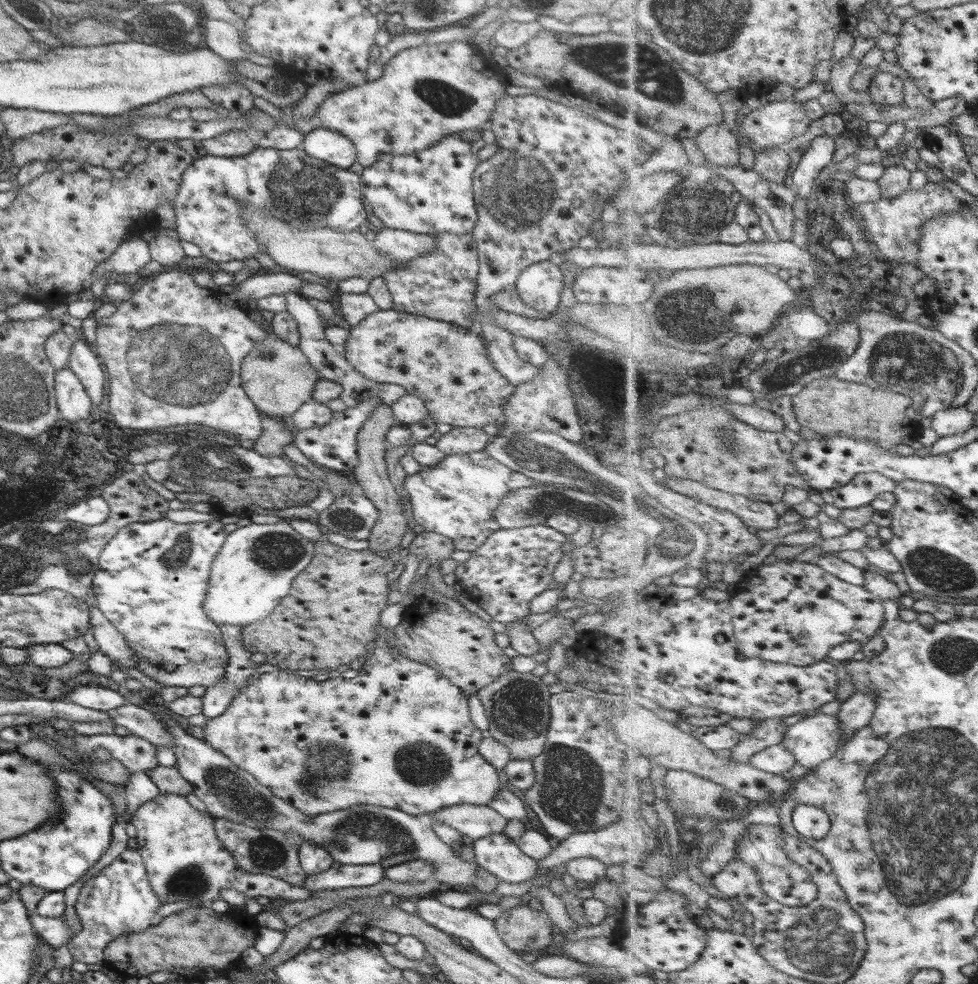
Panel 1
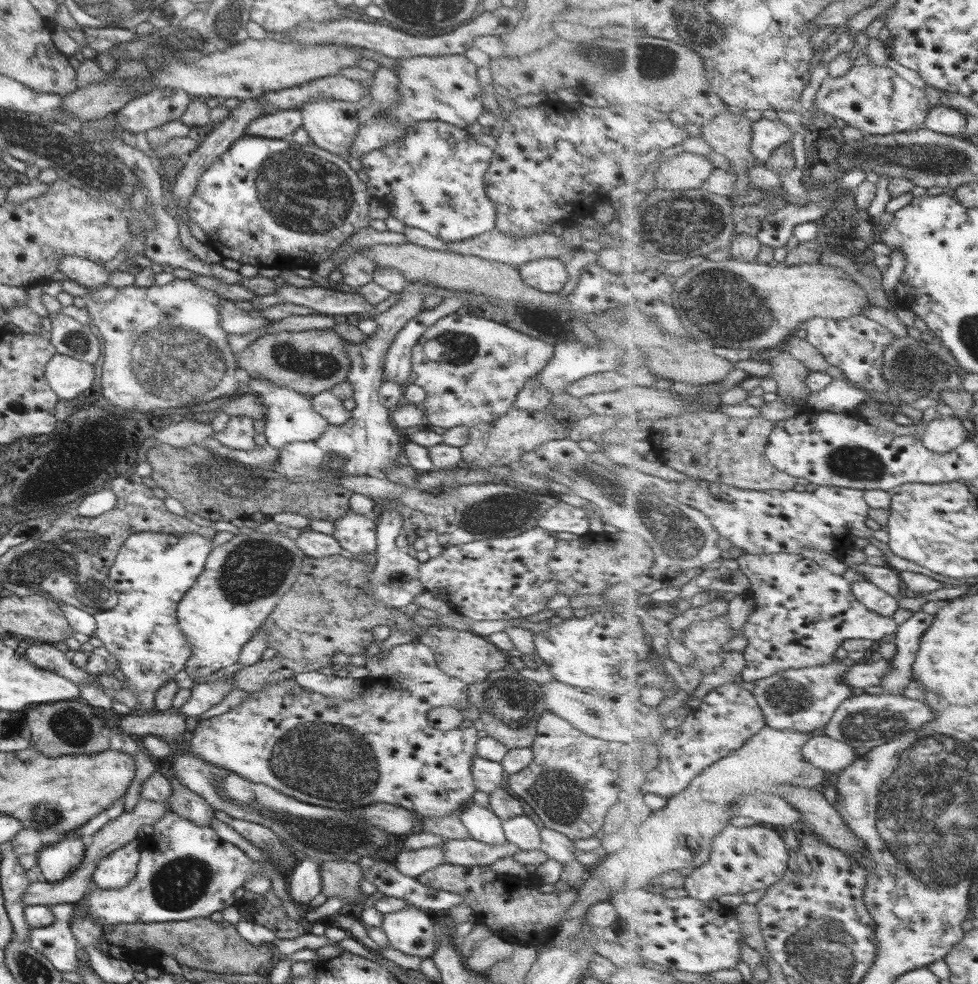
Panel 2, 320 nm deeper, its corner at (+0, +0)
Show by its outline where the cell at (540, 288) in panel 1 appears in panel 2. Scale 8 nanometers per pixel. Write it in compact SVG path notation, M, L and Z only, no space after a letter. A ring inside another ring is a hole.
M537 258L516 267L520 279L539 292L559 292L566 281L564 262L555 258Z

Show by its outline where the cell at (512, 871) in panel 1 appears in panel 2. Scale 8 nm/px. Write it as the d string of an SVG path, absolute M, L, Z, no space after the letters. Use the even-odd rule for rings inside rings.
M469 802L460 811L459 820L468 830L473 840L494 845L500 845L505 841L504 832L500 824L501 821L488 809Z

